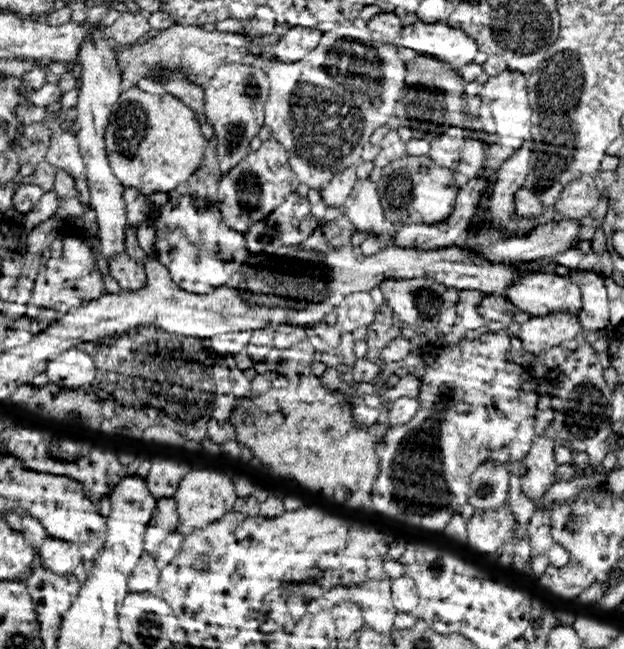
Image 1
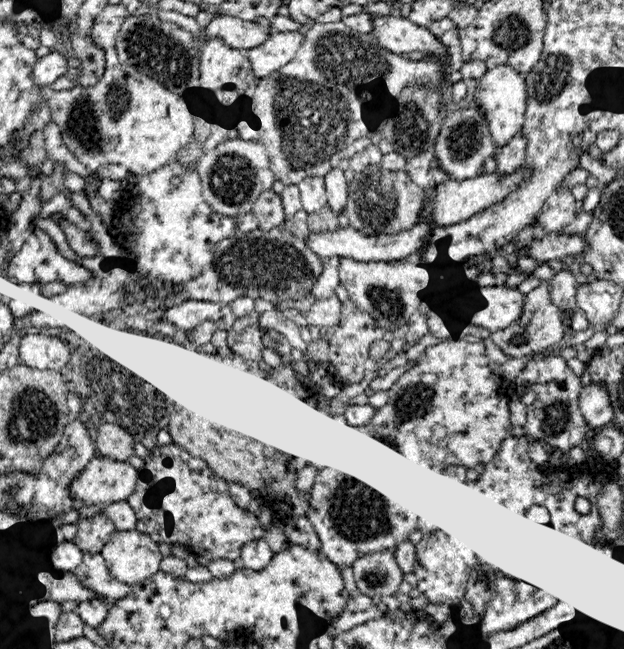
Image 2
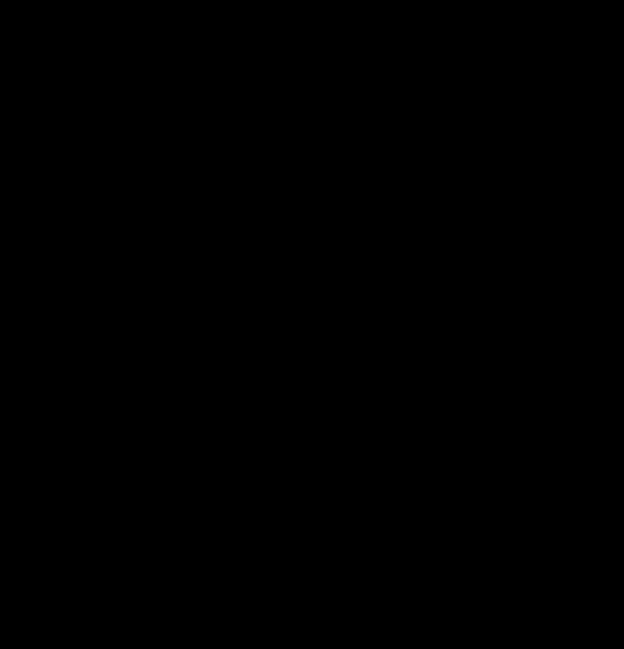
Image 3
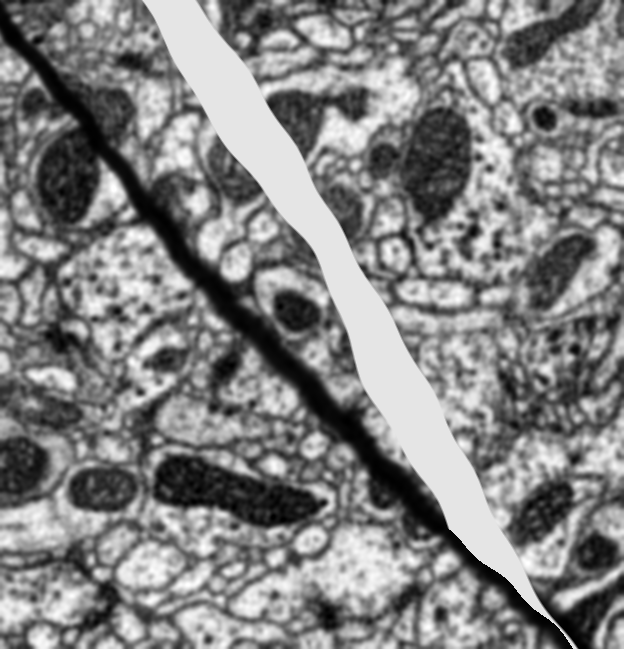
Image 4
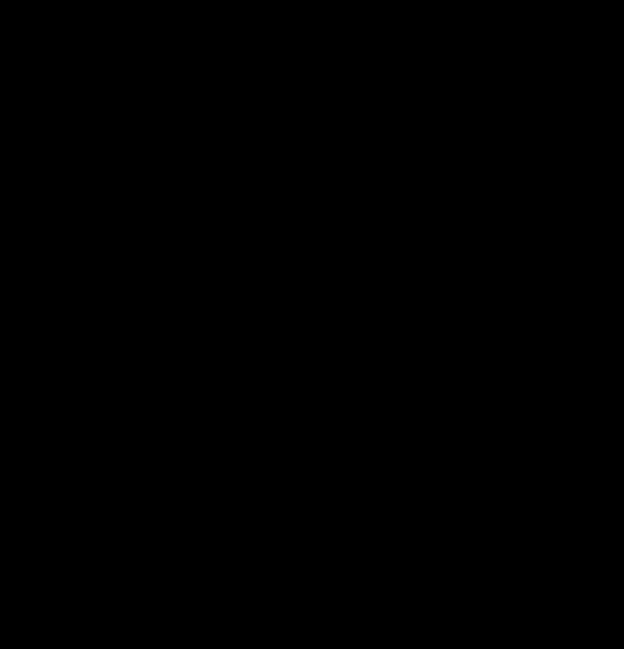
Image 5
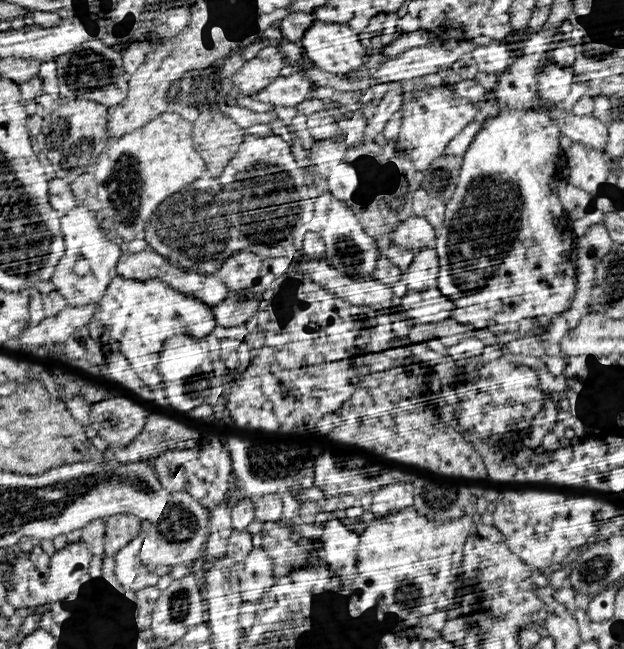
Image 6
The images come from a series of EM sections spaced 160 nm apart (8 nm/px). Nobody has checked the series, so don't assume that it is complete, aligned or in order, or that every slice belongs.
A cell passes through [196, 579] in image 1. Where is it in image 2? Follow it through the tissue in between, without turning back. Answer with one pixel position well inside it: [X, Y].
[284, 609]

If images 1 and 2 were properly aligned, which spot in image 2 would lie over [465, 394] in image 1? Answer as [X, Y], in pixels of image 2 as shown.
[433, 404]

